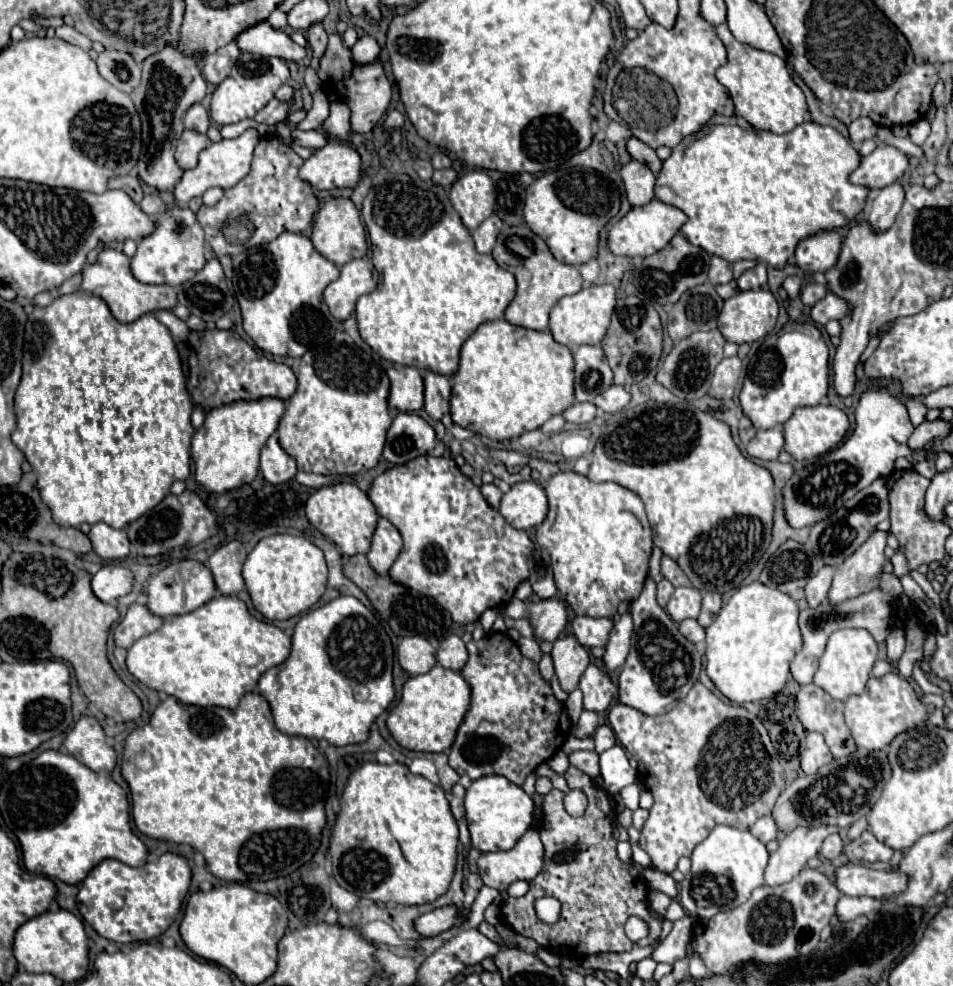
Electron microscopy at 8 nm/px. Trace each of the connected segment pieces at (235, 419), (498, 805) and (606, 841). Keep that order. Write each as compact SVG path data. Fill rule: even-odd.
M277 398L255 402L237 402L215 408L207 414L205 424L195 432L191 456L195 462L195 482L213 494L221 494L253 482L259 472L259 450L277 430L285 408Z
M483 776L475 780L465 794L465 816L471 834L471 846L479 852L509 850L525 834L533 820L533 800L519 786L503 776Z
M569 766L563 774L569 788L579 788L589 798L589 806L583 816L575 818L563 808L563 792L551 790L543 800L543 826L539 830L545 846L545 864L537 878L531 880L531 890L521 896L509 896L501 904L505 922L521 936L533 938L541 948L565 956L579 958L599 952L629 952L631 942L625 934L625 922L631 916L639 916L647 926L649 934L637 944L653 944L661 932L661 922L653 920L647 912L647 884L643 878L633 878L629 866L617 858L613 840L613 808L609 794L593 784L593 780L575 766ZM553 896L561 902L561 916L553 924L545 924L537 918L535 900Z

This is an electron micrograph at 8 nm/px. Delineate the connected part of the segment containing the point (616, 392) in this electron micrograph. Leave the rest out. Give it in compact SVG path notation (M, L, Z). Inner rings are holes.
M611 386L605 392L601 392L601 396L595 396L593 404L605 412L617 412L621 408L627 406L627 402L631 400L631 396L627 394L627 390L623 386Z

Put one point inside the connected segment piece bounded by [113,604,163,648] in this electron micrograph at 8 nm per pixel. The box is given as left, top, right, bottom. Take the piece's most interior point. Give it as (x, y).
(138, 621)

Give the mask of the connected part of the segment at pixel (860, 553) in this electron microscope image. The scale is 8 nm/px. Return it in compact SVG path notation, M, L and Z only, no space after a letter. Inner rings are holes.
M873 532L873 536L853 556L849 556L845 564L837 566L827 596L829 604L841 604L879 586L881 566L885 564L885 540L887 532Z

